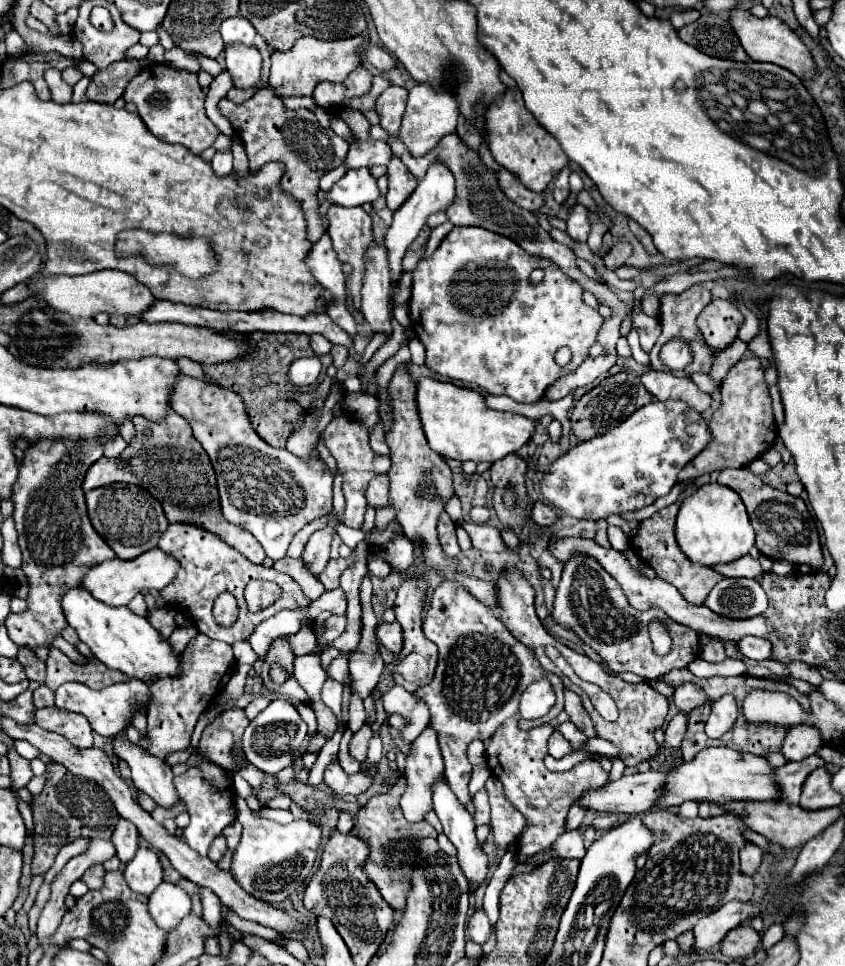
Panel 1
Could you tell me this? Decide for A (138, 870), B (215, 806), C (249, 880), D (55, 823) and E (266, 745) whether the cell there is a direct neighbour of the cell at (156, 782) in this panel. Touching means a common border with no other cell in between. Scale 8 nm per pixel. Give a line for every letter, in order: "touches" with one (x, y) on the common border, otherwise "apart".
A: apart
B: touches (175, 787)
C: apart
D: apart
E: apart

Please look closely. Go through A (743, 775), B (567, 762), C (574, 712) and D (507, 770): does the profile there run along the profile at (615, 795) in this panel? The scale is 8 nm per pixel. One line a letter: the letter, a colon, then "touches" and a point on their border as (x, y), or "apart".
A: touches (663, 789)
B: apart
C: apart
D: touches (589, 789)

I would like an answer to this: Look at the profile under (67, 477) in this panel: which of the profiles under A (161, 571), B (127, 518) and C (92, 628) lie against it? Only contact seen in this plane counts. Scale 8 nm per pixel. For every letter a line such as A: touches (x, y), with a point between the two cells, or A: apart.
A: touches (95, 565)
B: touches (96, 530)
C: touches (60, 604)

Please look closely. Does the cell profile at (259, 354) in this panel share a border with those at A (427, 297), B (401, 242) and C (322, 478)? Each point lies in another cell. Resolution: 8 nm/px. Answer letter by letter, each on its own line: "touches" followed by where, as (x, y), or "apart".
A: apart
B: apart
C: touches (246, 413)

